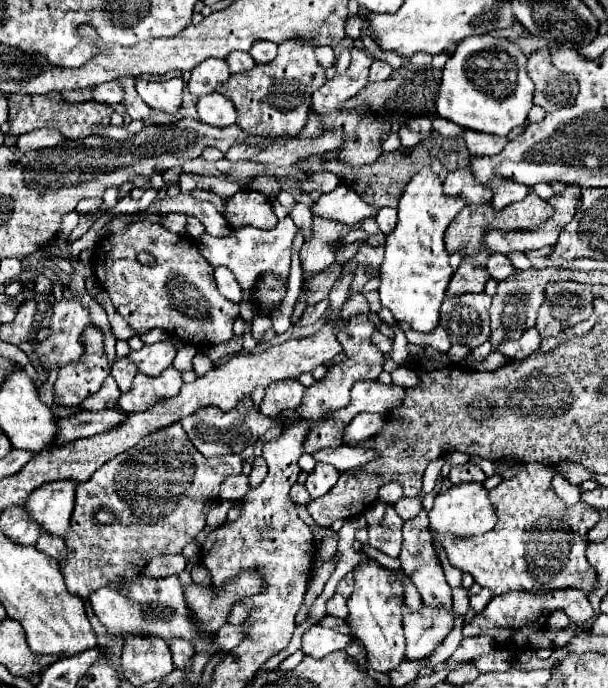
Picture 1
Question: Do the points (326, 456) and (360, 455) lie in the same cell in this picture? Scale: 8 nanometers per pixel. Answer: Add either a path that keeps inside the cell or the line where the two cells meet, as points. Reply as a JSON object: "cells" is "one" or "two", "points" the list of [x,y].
{"cells":"one","points":[[343,459]]}

